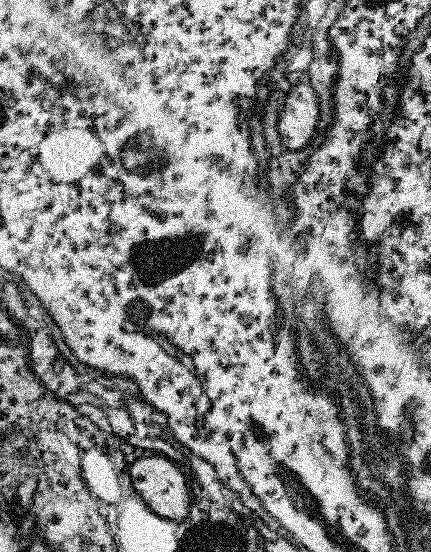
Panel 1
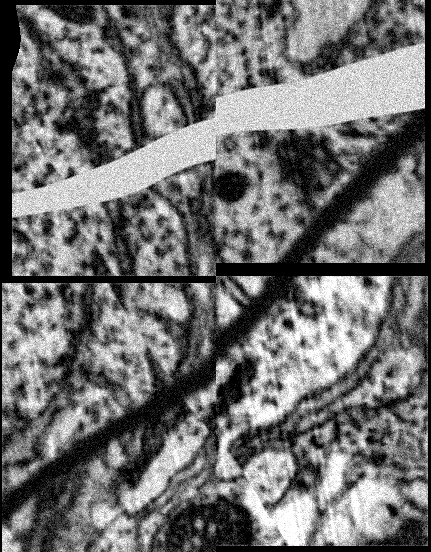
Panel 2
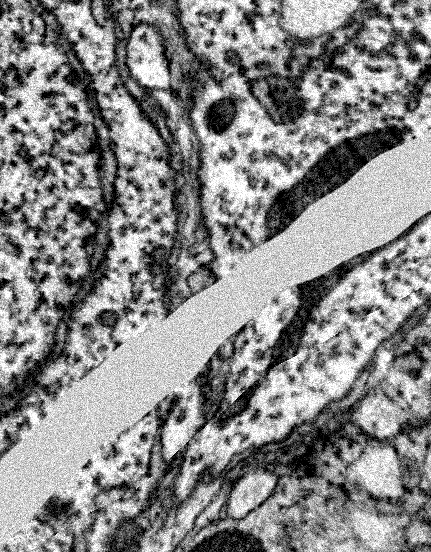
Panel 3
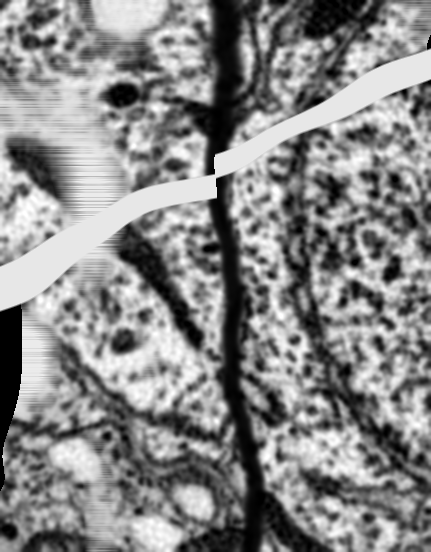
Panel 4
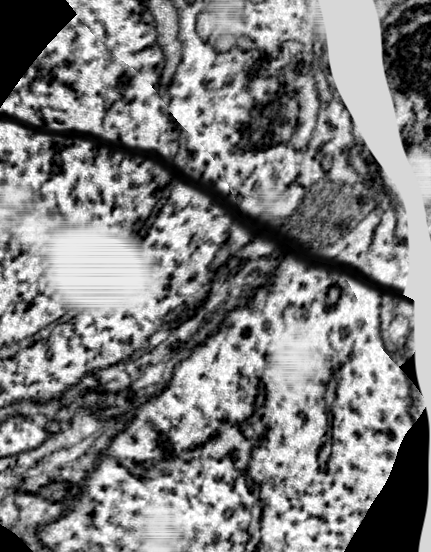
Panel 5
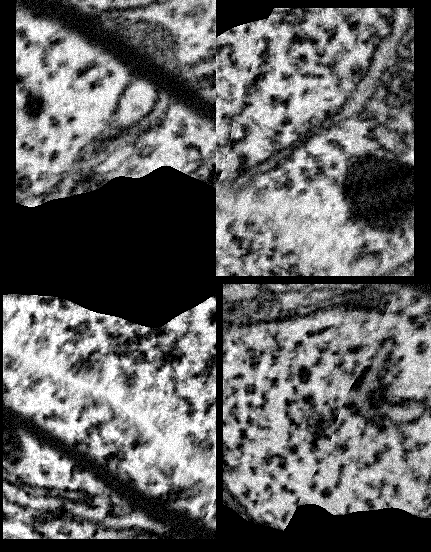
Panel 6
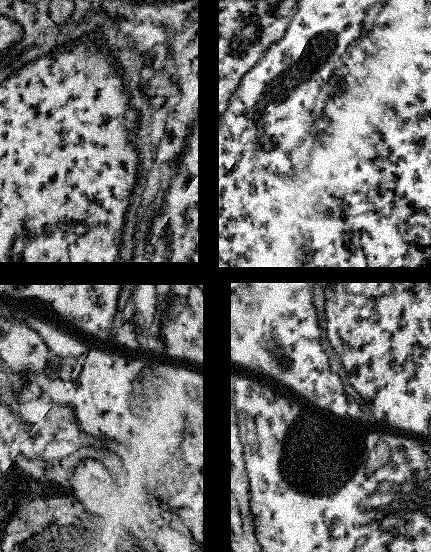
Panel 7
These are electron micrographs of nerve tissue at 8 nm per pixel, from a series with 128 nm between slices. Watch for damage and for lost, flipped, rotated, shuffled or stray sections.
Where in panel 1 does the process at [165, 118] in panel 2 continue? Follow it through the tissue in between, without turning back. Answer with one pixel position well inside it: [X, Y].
[296, 123]

